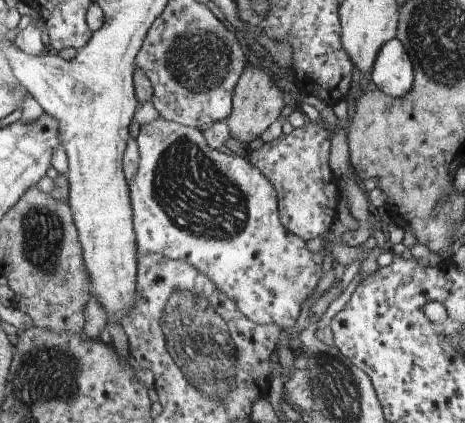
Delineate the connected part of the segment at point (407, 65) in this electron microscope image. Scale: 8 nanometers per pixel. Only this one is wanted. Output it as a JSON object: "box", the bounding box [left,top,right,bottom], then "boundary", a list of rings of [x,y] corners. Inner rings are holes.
{"box":[371,39,415,97],"boundary":[[[392,39],[380,49],[371,80],[377,90],[391,97],[407,95],[415,83],[415,68],[403,41]]]}

